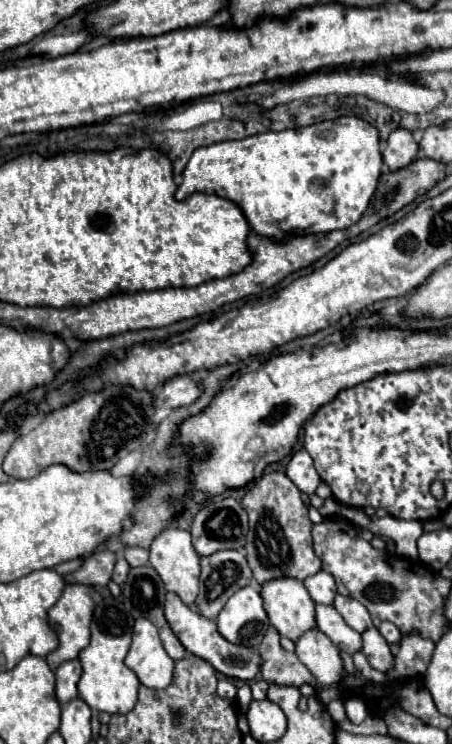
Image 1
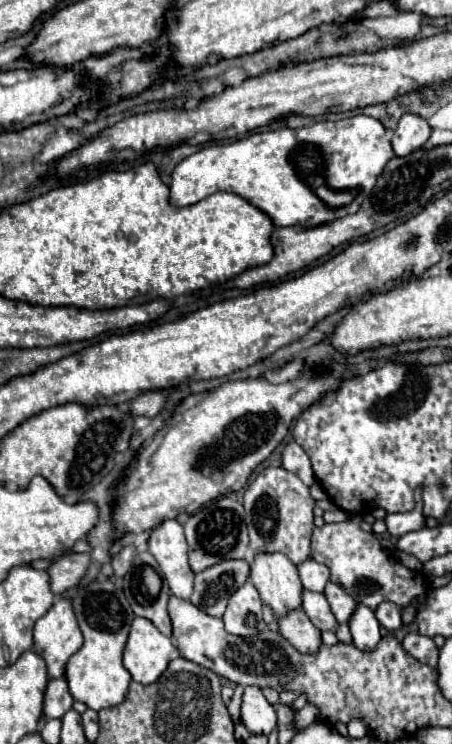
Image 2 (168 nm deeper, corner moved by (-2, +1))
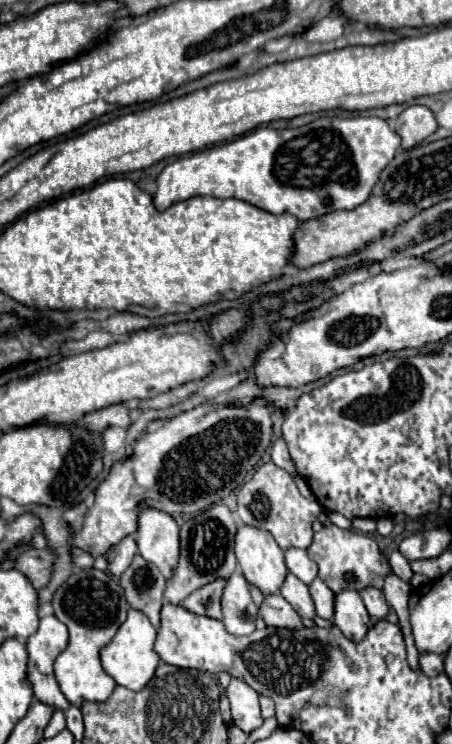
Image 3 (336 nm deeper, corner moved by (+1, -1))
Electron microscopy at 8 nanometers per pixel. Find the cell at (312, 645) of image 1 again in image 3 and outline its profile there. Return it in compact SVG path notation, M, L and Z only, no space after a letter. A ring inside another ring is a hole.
M280 594L266 596L264 604L260 608L260 614L262 614L264 622L274 628L288 628L288 630L302 630L304 628L298 612L294 612L294 608Z

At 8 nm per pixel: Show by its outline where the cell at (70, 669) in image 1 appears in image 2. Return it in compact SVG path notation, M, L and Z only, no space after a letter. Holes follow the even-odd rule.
M65 678L49 680L45 690L45 702L43 702L43 720L61 718L67 710L71 710L71 704L73 704L73 696L69 694L67 680Z

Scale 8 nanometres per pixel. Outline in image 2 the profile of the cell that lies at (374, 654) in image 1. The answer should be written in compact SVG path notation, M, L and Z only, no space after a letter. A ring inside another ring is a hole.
M357 604L349 618L349 630L353 636L353 644L359 650L373 650L381 640L381 626L375 618L375 612L361 604Z

